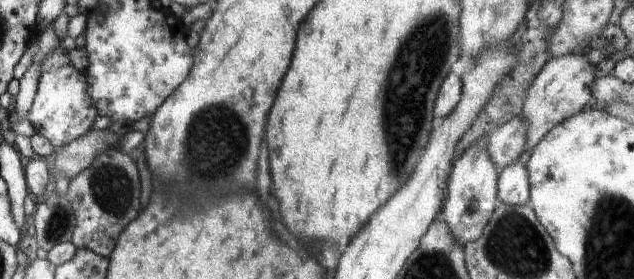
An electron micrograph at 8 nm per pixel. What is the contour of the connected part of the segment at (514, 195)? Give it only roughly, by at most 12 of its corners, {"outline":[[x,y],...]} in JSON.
{"outline":[[514,162],[499,171],[500,202],[529,201],[529,175]]}

